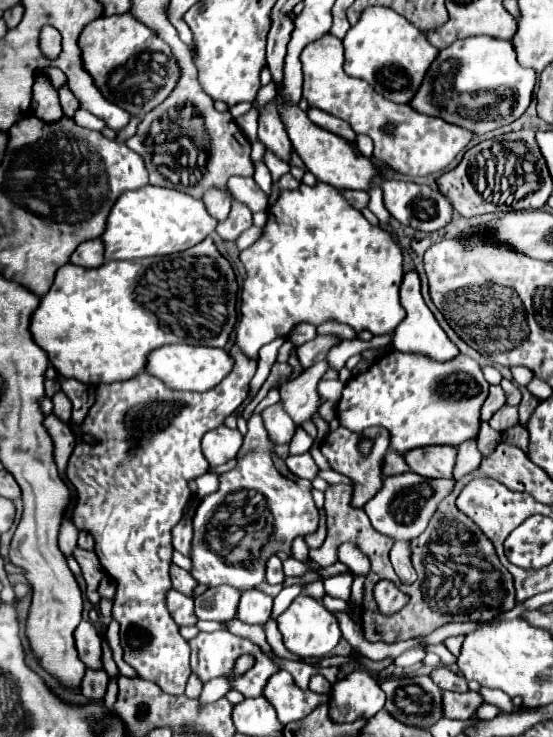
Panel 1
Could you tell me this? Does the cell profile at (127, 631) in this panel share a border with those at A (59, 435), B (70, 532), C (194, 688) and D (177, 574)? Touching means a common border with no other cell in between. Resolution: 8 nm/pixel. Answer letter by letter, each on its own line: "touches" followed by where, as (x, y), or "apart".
A: touches (72, 447)
B: touches (73, 522)
C: touches (186, 683)
D: touches (169, 576)

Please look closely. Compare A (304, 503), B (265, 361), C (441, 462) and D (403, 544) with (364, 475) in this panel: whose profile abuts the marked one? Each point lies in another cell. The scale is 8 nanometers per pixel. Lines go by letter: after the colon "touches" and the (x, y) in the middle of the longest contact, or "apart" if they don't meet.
A: apart
B: apart
C: apart
D: touches (376, 493)

